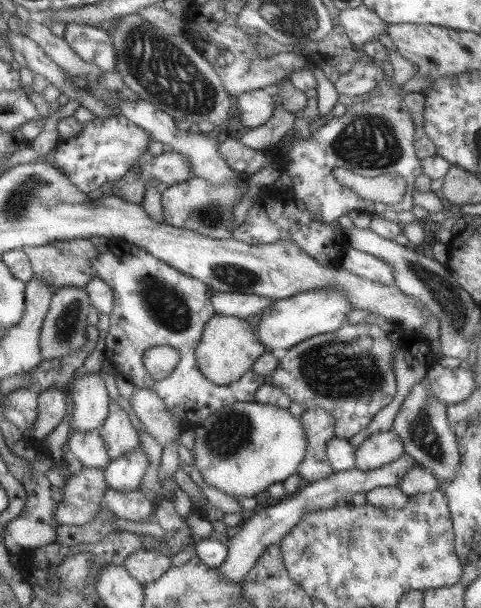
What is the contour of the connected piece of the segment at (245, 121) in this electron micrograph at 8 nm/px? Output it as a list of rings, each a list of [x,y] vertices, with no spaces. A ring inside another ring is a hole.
[[[269,89],[245,91],[237,97],[237,104],[239,126],[249,130],[265,124],[275,112],[275,98]]]

